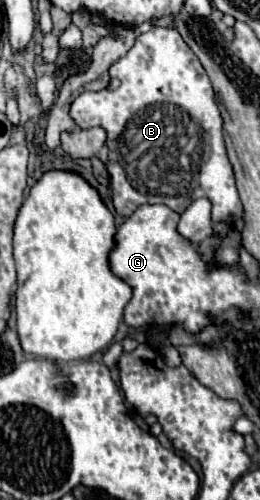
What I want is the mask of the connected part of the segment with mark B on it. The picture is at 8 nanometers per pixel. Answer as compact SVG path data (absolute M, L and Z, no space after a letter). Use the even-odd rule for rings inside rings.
M161 26L139 34L133 48L111 64L109 76L121 80L117 90L81 92L73 100L69 114L77 126L79 120L93 120L95 126L101 126L107 132L107 172L111 178L115 212L119 216L131 216L143 204L163 204L177 214L183 214L197 198L207 198L215 210L215 222L225 222L231 226L235 218L243 214L243 204L239 200L233 168L225 150L223 118L207 72L193 50L183 42L181 34L175 28Z

